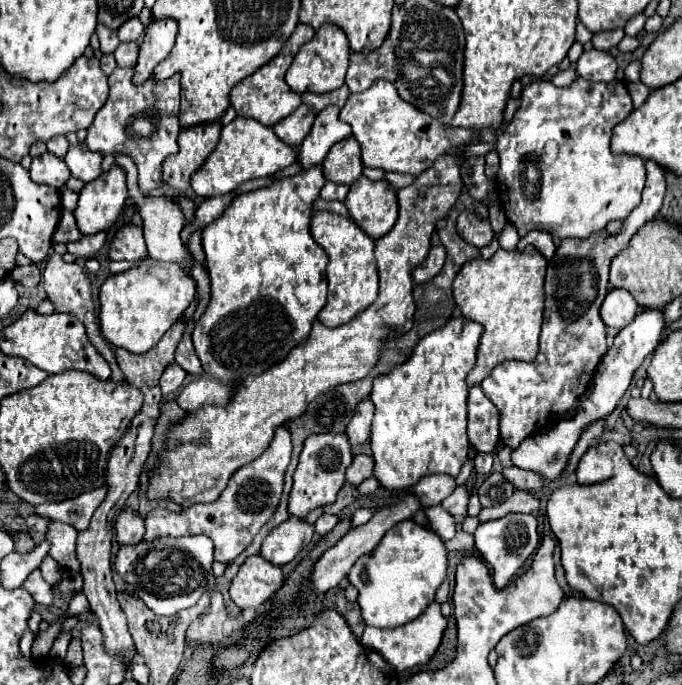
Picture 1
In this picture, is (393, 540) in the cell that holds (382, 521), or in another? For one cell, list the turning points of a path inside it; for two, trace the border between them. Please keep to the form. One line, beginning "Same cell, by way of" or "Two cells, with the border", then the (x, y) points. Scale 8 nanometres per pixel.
Two cells, with the border (348, 577), (353, 564), (361, 556), (370, 554), (393, 526), (411, 519)

